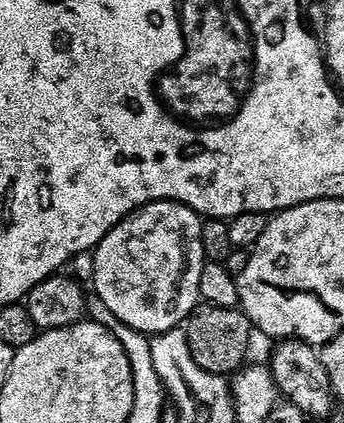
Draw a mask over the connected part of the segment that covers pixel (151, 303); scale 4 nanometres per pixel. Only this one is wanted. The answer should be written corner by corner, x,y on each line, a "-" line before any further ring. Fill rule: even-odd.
150,201
132,210
120,223
106,232
92,250
94,256
94,293
102,300
103,310
116,315
120,323
143,335
177,329
199,304
198,288
204,264
200,231
203,218
179,201

